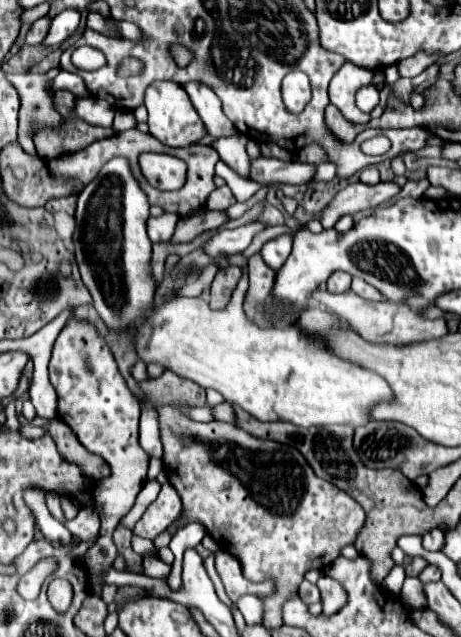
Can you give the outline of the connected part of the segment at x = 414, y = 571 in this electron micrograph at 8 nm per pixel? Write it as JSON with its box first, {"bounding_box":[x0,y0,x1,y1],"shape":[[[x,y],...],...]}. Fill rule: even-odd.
{"bounding_box":[403,557,429,576],"shape":[[[406,557],[403,564],[406,576],[418,576],[427,565],[429,563],[421,557],[415,557],[411,562],[408,562],[408,558]]]}

